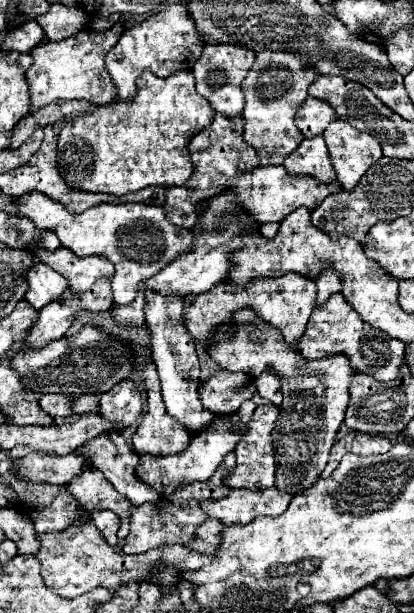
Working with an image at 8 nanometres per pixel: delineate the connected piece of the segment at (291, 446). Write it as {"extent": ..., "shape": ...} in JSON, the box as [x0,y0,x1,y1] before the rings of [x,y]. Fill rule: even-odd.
{"extent":[208,308,356,494],"shape":[[[242,308],[232,314],[228,324],[218,324],[212,330],[208,356],[224,370],[246,372],[258,376],[264,370],[274,370],[282,380],[282,414],[276,420],[272,444],[276,452],[276,486],[284,492],[300,494],[310,488],[328,462],[328,452],[336,442],[336,432],[344,420],[350,402],[348,386],[356,376],[346,354],[332,354],[318,360],[302,358],[298,350],[284,342],[284,336],[268,322],[264,322],[252,308]]]}

